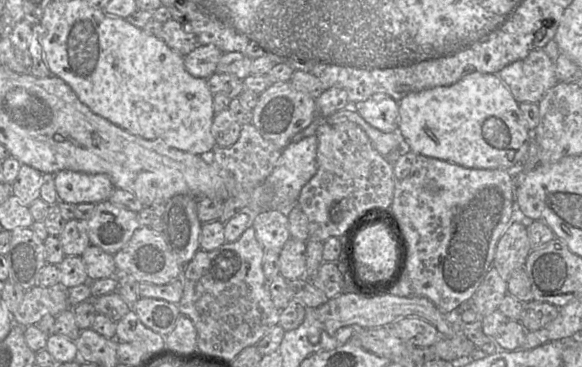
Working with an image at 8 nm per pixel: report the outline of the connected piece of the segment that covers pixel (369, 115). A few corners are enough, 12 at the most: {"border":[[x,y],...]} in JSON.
{"border":[[374,97],[356,103],[365,121],[397,131],[399,101]]}

